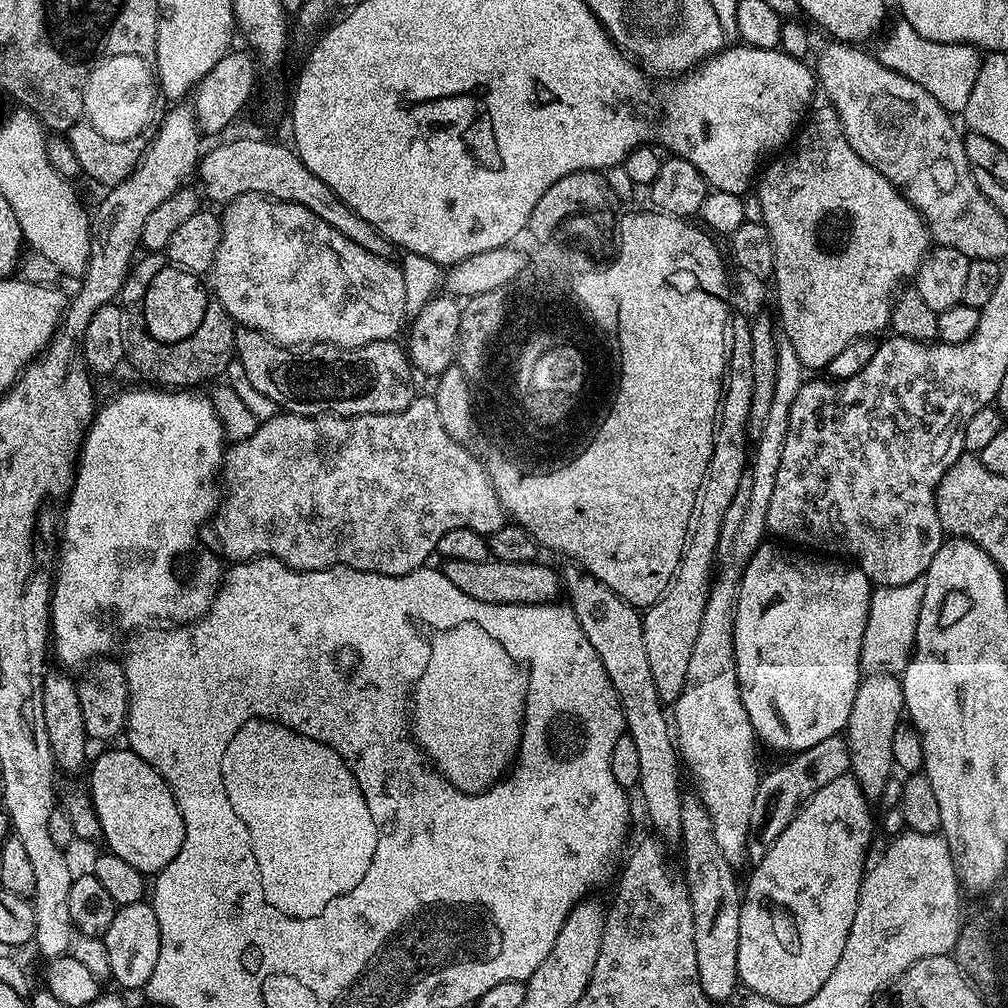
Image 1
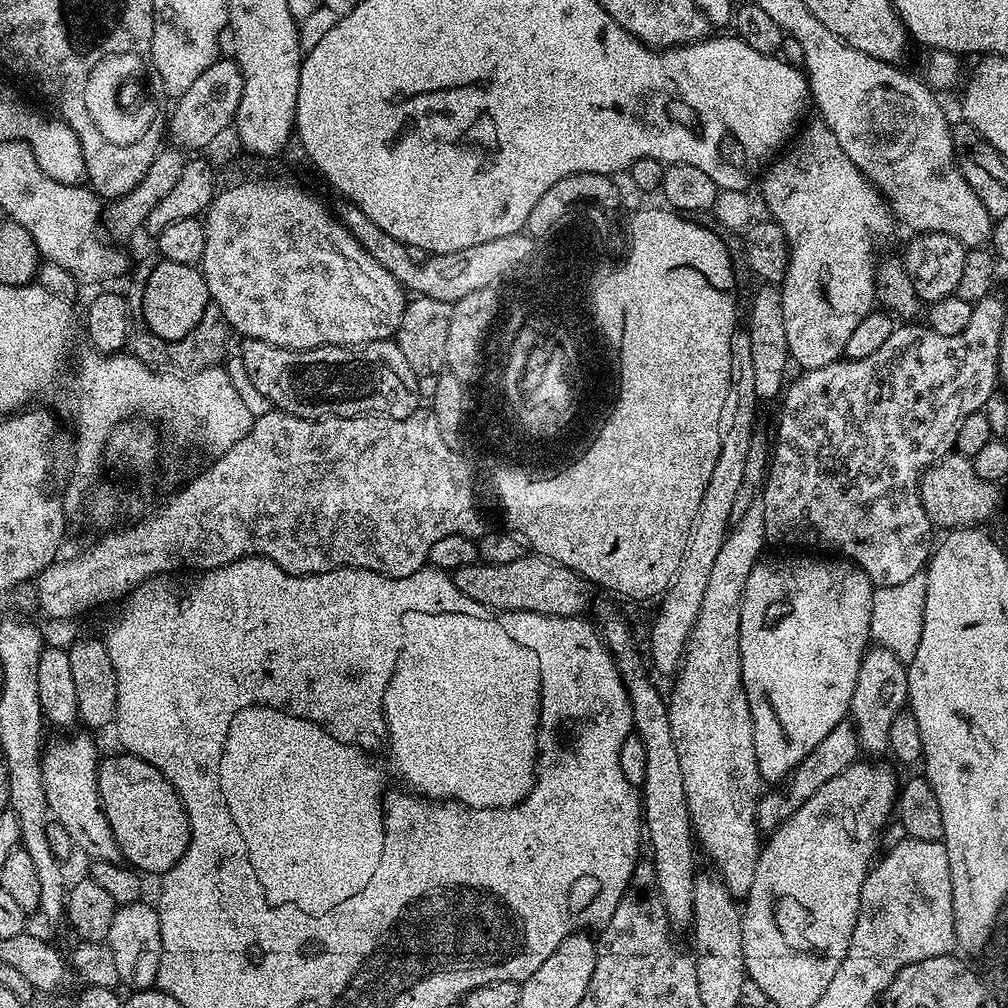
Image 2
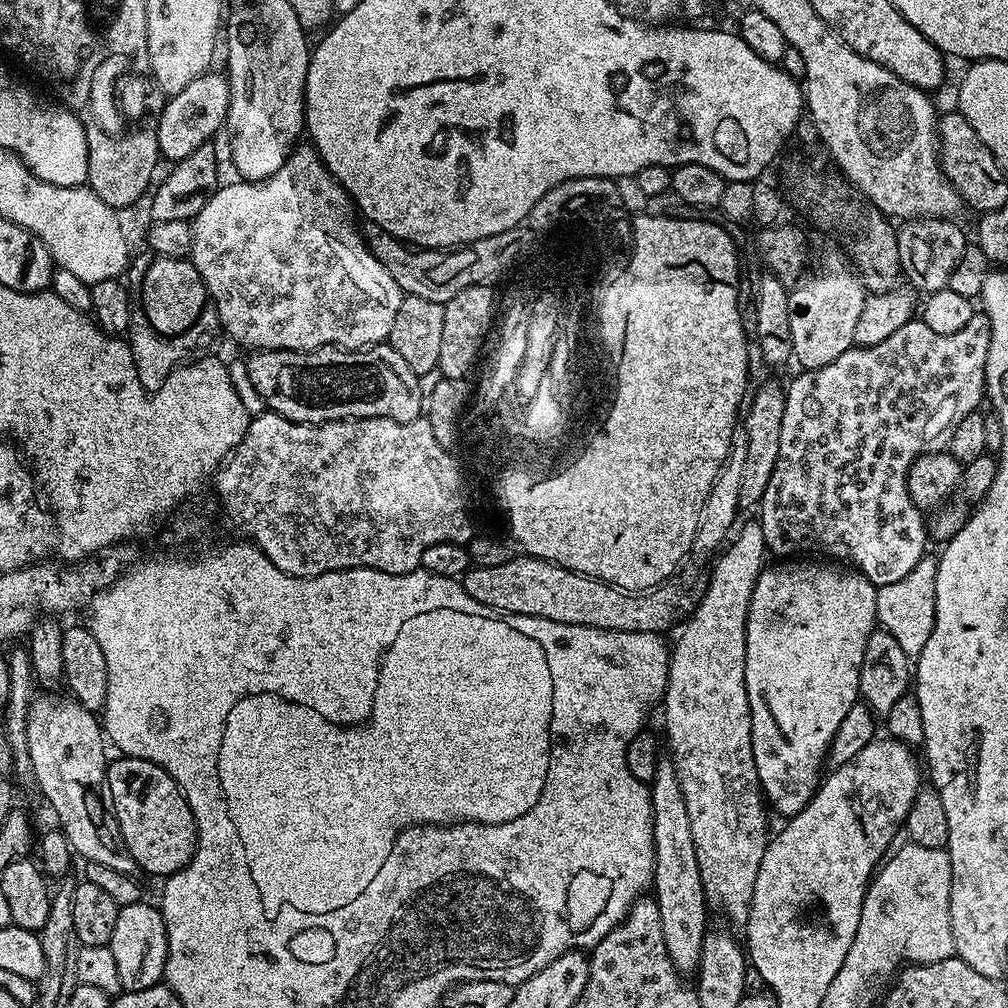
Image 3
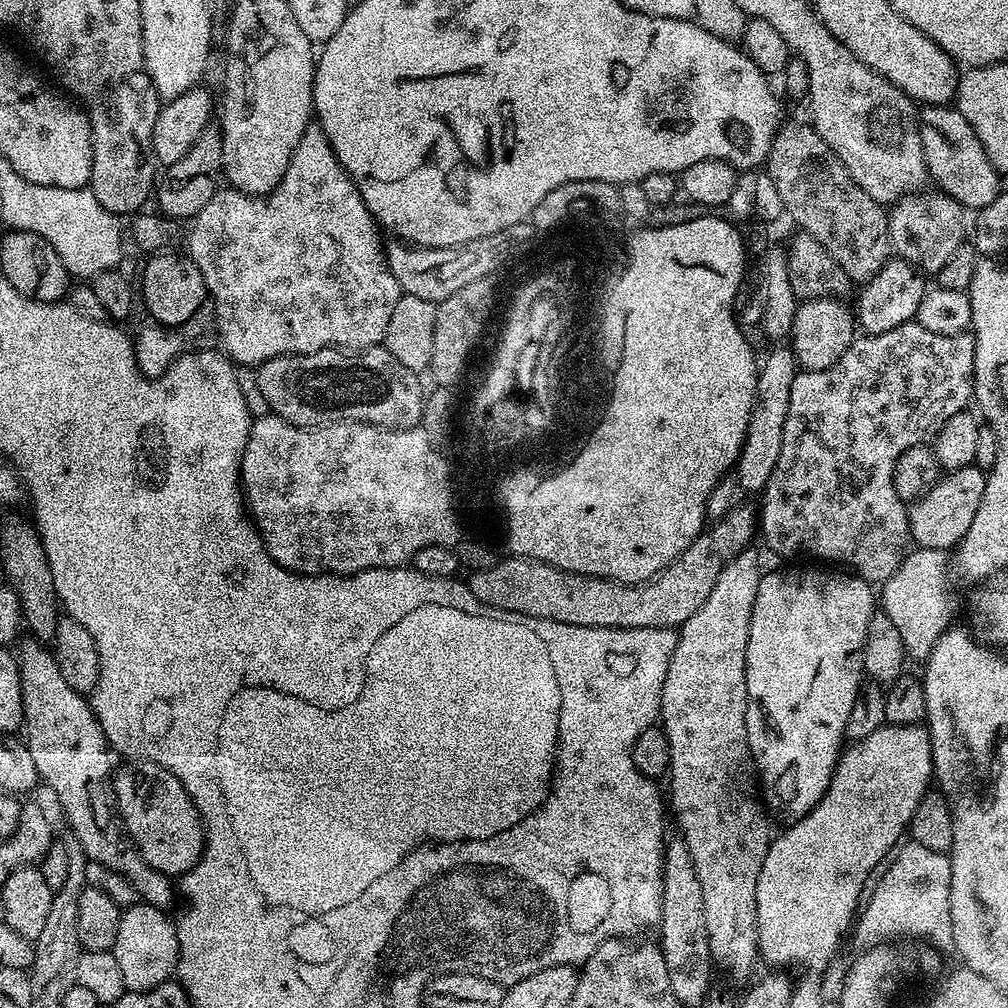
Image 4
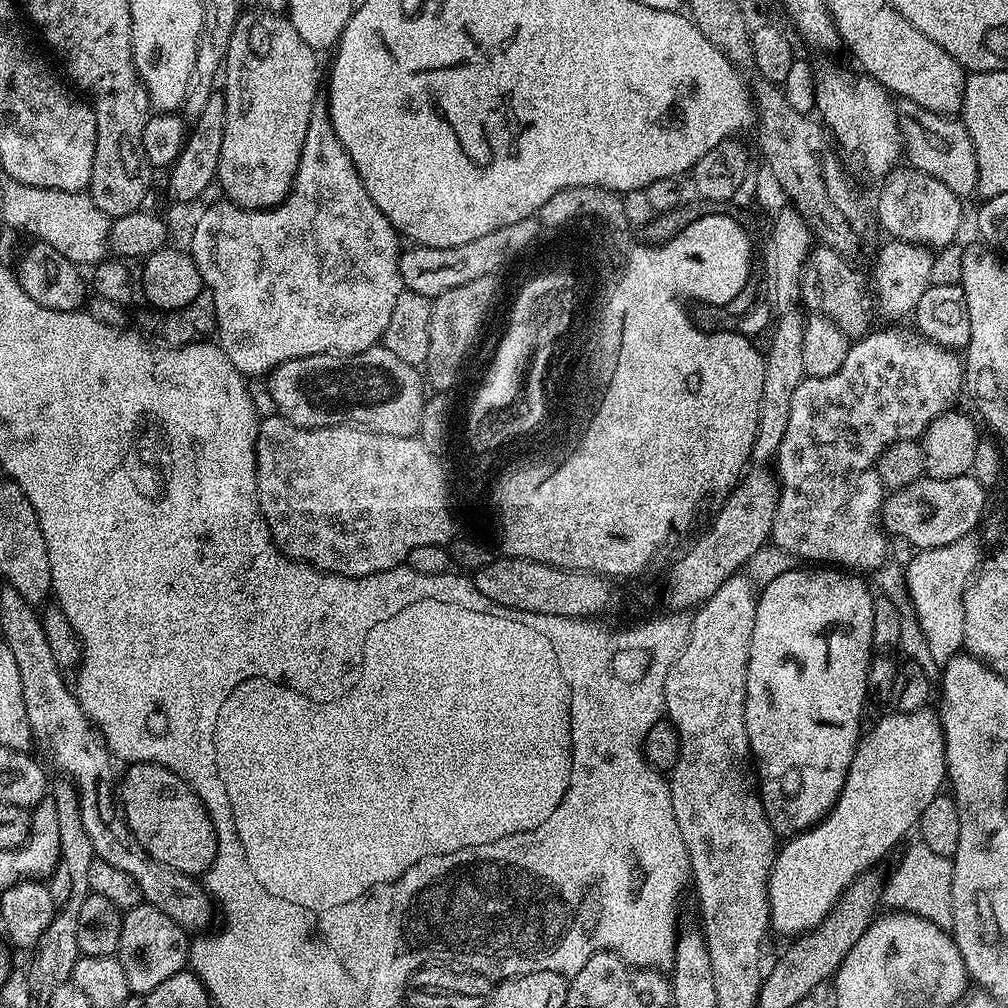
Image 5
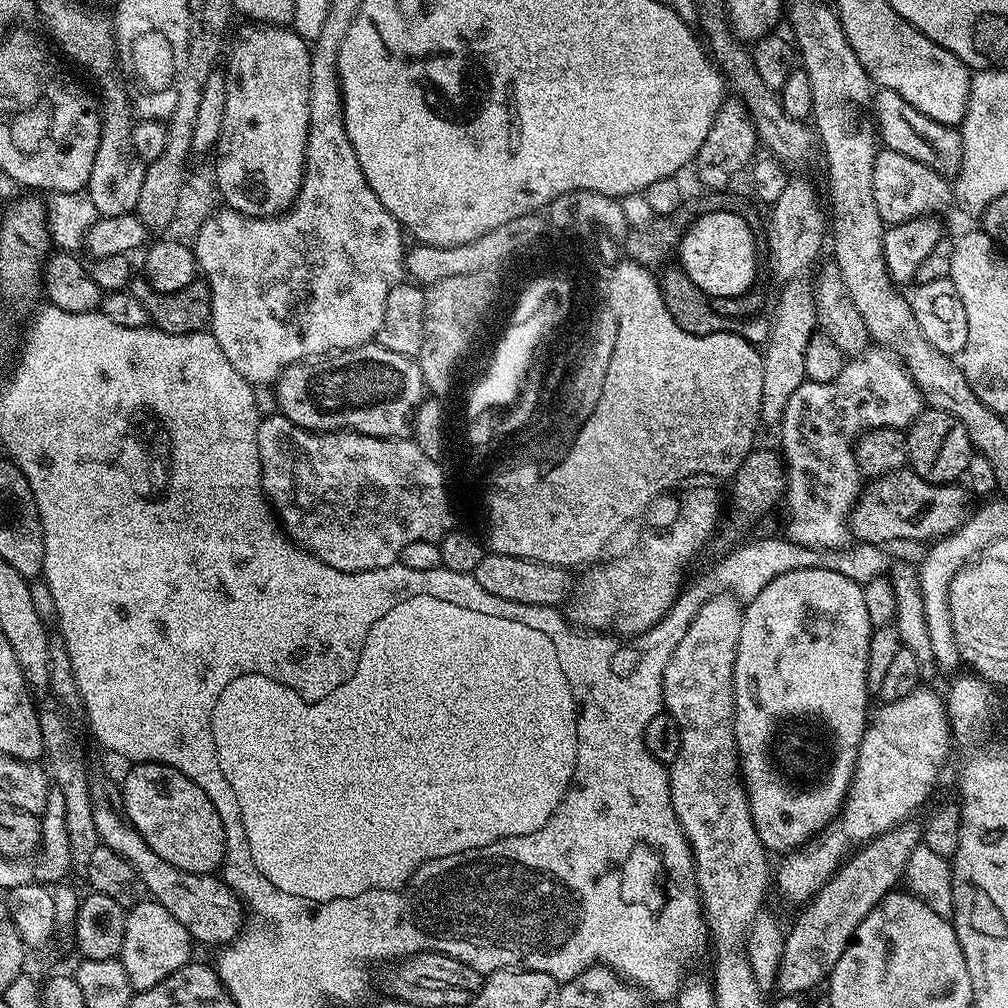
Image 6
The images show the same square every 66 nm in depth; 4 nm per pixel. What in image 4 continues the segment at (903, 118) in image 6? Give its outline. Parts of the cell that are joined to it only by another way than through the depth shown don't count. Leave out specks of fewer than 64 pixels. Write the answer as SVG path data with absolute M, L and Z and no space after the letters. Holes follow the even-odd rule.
M925 107L922 112L920 137L924 143L924 161L931 183L939 191L953 196L961 208L979 210L990 206L990 202L1000 196L1000 176L994 170L978 134L974 134L974 126L970 126L970 122L962 118L959 107Z

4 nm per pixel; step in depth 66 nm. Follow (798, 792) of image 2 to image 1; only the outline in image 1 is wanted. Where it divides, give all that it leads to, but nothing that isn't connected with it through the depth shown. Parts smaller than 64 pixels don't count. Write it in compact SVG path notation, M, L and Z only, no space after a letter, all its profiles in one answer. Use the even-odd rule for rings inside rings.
M843 735L822 738L822 742L814 742L806 750L789 755L785 764L765 771L758 782L758 790L754 790L754 807L750 813L750 834L746 840L748 860L755 862L766 858L766 850L778 842L778 834L794 822L794 818L802 810L802 806L822 786L834 782L834 778L842 778L850 772L850 750L847 739Z

